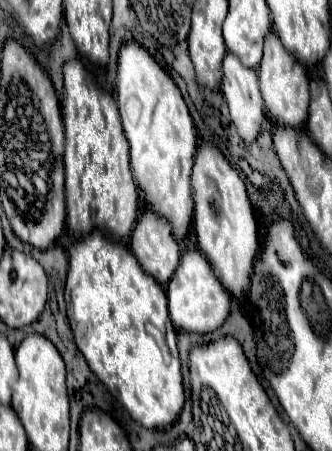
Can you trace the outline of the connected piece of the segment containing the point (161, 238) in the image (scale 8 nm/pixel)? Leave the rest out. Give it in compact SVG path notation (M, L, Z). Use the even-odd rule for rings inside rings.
M150 208L144 210L134 224L130 248L146 274L154 276L160 284L170 282L180 260L180 246L174 234L170 234L166 218L158 218Z

